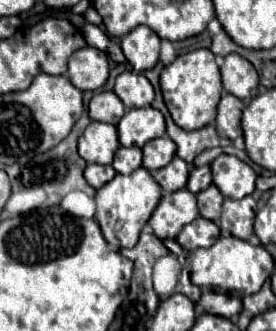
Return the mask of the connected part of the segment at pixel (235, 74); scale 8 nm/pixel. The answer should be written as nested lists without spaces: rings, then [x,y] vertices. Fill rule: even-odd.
[[[231,53],[223,59],[221,65],[221,77],[223,77],[223,89],[229,91],[231,95],[249,101],[257,95],[257,85],[259,77],[255,67],[241,55]]]

